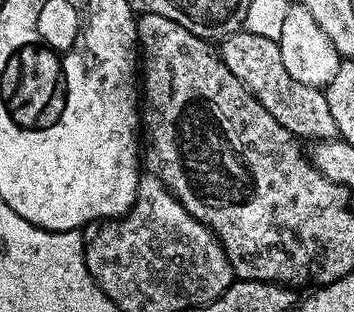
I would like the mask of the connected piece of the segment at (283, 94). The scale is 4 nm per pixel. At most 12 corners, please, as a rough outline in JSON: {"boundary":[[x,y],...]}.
{"boundary":[[258,31],[219,42],[225,67],[293,137],[335,138],[323,92]]}

